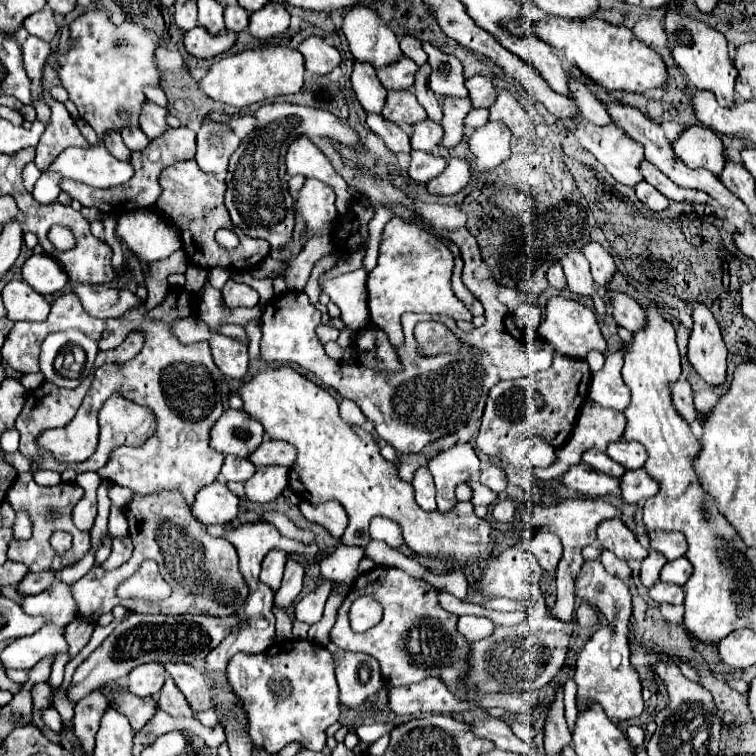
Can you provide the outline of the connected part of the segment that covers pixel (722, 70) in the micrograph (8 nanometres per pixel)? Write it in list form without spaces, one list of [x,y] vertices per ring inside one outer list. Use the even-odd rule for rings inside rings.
[[[667,9],[665,31],[669,35],[669,49],[673,53],[675,63],[685,71],[689,83],[699,91],[711,91],[721,107],[733,107],[735,103],[735,79],[737,71],[733,61],[729,59],[725,37],[705,25],[703,21],[695,21],[693,17],[685,17],[679,9]]]

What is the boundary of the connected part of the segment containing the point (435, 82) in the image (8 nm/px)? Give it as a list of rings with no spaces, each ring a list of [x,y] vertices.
[[[429,41],[423,43],[425,53],[429,55],[431,75],[429,75],[429,87],[437,97],[441,95],[453,95],[453,97],[467,97],[465,89],[465,77],[463,77],[463,65],[457,57],[447,55],[433,47]]]

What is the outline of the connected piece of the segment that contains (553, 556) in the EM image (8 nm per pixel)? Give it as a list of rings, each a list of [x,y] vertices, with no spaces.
[[[535,533],[531,539],[519,540],[515,547],[535,555],[543,571],[555,571],[561,559],[561,543],[557,535]]]

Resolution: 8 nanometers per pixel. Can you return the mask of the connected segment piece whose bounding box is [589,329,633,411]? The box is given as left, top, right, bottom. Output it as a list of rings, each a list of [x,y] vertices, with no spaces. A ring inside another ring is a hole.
[[[618,329],[619,336],[623,339],[621,349],[605,358],[605,364],[601,371],[593,373],[591,385],[589,385],[589,399],[603,405],[613,407],[617,411],[623,411],[627,403],[631,401],[629,387],[623,383],[621,369],[624,363],[625,349],[631,345],[631,333],[625,329]]]

